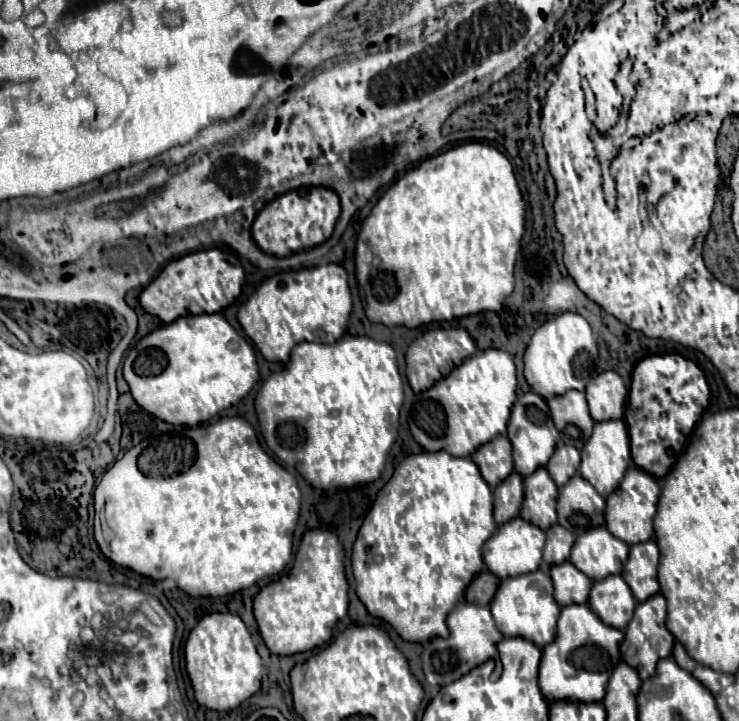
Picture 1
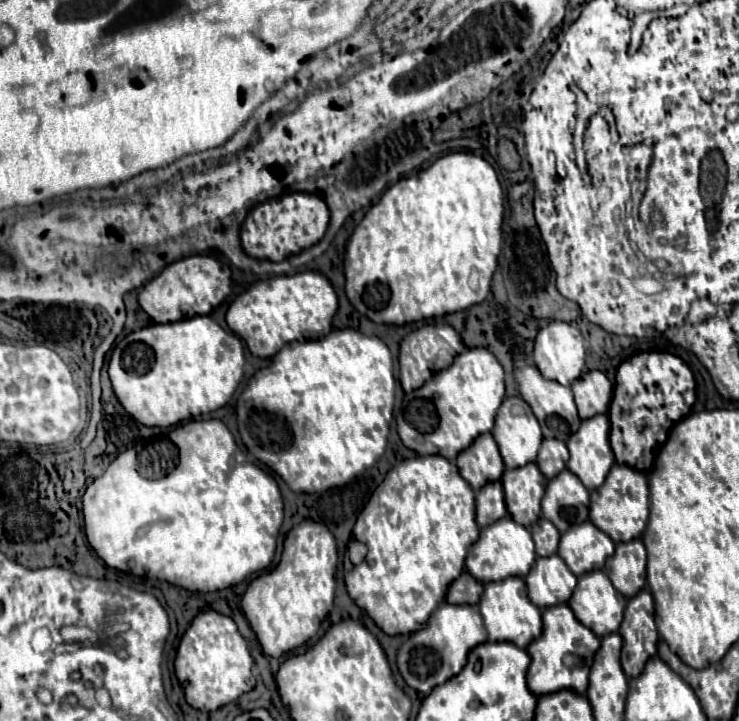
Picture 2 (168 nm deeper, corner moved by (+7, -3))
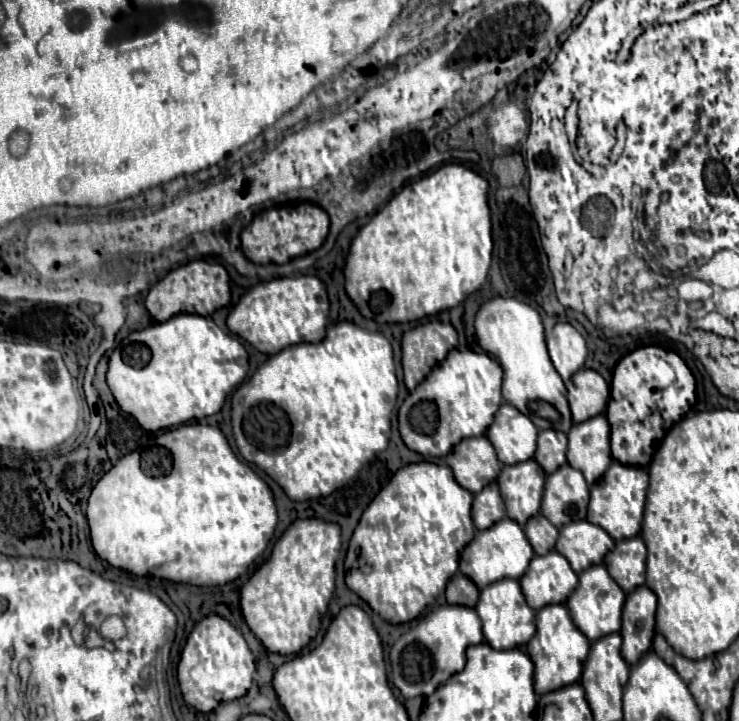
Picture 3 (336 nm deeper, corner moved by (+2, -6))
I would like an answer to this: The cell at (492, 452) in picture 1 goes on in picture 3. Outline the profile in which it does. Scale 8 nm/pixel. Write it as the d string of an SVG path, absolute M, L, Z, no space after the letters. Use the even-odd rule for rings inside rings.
M486 436L462 440L462 444L458 444L458 448L454 448L454 452L444 458L444 462L452 468L456 482L472 494L480 492L484 486L496 480L500 472L494 446Z

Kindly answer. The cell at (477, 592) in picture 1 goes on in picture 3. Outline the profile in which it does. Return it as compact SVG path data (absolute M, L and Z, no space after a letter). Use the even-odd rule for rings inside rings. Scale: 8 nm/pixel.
M462 574L452 576L450 584L446 586L446 600L450 604L462 604L462 606L476 606L480 596L480 590L476 588L476 584Z

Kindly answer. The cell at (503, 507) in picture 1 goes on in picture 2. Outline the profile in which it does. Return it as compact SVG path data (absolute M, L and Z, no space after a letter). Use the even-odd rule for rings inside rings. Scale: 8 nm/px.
M493 481L489 485L485 485L479 493L477 493L477 503L475 503L475 513L477 513L477 523L479 527L487 527L493 521L507 517L507 509L505 509L505 495L501 489L501 481Z

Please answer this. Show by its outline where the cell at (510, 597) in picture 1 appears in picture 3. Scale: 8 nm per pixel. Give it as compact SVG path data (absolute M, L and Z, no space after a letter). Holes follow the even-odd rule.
M498 580L486 588L480 590L480 598L476 604L476 612L482 620L482 634L484 640L498 650L506 648L524 648L526 642L534 636L536 624L534 624L534 610L526 604L524 594L520 590L518 580Z

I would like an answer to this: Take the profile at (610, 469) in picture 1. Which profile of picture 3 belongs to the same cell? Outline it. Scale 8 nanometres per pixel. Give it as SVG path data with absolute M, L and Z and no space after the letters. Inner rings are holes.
M594 416L582 424L574 424L568 432L568 464L578 468L588 484L594 484L612 462L610 426L606 416Z

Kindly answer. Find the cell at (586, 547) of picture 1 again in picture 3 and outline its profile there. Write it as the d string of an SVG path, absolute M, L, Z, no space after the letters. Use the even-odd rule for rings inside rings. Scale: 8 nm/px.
M578 520L560 528L556 550L570 562L572 570L580 574L582 570L600 564L614 548L614 540L598 526L588 520Z

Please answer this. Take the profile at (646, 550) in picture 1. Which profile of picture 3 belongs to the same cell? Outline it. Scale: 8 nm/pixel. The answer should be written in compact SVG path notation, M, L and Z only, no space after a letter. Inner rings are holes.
M634 536L618 540L614 548L604 556L604 566L626 594L642 586L646 570L646 546L642 538Z

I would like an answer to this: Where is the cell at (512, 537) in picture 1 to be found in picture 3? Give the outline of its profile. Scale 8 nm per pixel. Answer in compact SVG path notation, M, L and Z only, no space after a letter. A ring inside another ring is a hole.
M502 518L492 528L476 532L474 538L470 540L470 544L466 544L466 548L462 548L460 572L464 576L470 576L470 580L474 580L474 584L478 584L478 588L486 588L494 580L522 578L532 558L534 558L534 552L532 552L530 542L524 536L524 530L518 524L514 524L514 520Z

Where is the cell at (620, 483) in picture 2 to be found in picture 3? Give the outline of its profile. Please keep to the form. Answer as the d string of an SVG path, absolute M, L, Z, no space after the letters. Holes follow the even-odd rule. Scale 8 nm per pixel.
M612 462L610 468L602 474L602 478L590 488L590 508L588 520L600 528L604 528L614 540L624 540L640 534L642 512L646 502L648 474L644 468L624 466L620 462Z

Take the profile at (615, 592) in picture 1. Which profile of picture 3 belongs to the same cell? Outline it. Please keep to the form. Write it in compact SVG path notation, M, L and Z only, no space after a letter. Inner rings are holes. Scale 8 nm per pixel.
M602 564L582 572L576 590L566 600L566 608L570 608L570 616L574 616L574 624L578 624L582 632L586 632L586 638L590 642L610 632L618 632L622 624L622 604L624 604L624 592L622 588L618 588L618 584L612 580L612 576L606 572Z

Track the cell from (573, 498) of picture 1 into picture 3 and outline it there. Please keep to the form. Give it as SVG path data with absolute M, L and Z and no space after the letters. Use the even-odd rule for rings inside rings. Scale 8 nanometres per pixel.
M562 464L556 472L546 476L546 488L542 494L540 512L556 526L570 524L586 518L590 488L580 470L570 464Z

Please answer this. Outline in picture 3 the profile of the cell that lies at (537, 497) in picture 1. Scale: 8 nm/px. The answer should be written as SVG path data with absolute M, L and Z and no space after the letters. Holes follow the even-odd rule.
M536 460L502 466L502 472L498 474L498 488L502 492L506 514L510 520L524 526L530 516L540 512L544 480L546 474L542 472ZM504 488L506 488L506 496L504 496Z

